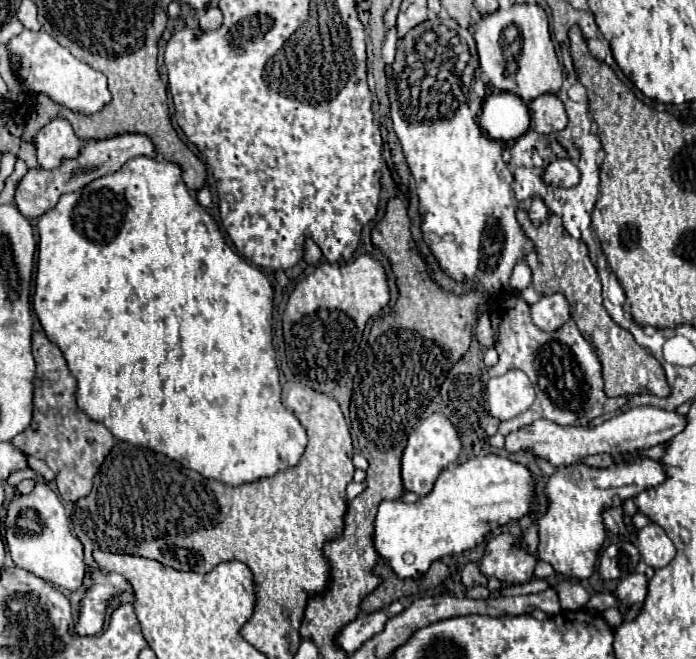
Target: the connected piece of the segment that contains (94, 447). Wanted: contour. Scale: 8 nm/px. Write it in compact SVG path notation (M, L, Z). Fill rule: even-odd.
M43 331L33 333L33 357L37 363L37 379L33 391L33 419L29 427L19 433L11 443L27 455L45 461L55 471L57 491L63 501L77 501L89 495L93 477L107 457L109 449L115 445L111 431L89 419L75 401L77 381L67 369L67 361L57 345L53 345Z

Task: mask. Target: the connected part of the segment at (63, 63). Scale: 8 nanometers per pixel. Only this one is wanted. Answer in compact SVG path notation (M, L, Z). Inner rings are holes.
M23 29L21 35L13 37L9 41L9 51L17 53L21 57L17 69L19 81L29 95L47 93L53 101L81 113L97 113L101 111L109 101L111 93L107 89L107 79L103 73L95 71L87 63L79 61L75 55L71 55L69 49L61 47L51 35L41 31L29 31Z

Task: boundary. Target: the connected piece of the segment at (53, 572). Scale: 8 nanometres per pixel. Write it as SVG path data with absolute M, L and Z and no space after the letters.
M37 481L35 489L29 495L17 493L5 515L5 541L11 553L11 559L17 567L51 581L57 587L77 591L85 577L83 563L83 545L71 533L71 521L65 513L65 507L53 487L45 481Z

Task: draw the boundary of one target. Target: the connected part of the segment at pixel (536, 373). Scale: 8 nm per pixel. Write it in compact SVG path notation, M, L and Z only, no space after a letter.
M503 291L493 303L491 321L495 329L495 349L499 353L499 361L497 365L489 367L489 375L497 377L507 369L521 369L533 381L537 391L535 405L531 405L525 413L499 423L501 435L507 435L513 429L529 425L541 417L557 421L559 425L587 425L595 417L609 411L609 399L603 393L601 365L573 319L569 319L561 329L545 333L533 325L529 305L517 293Z

